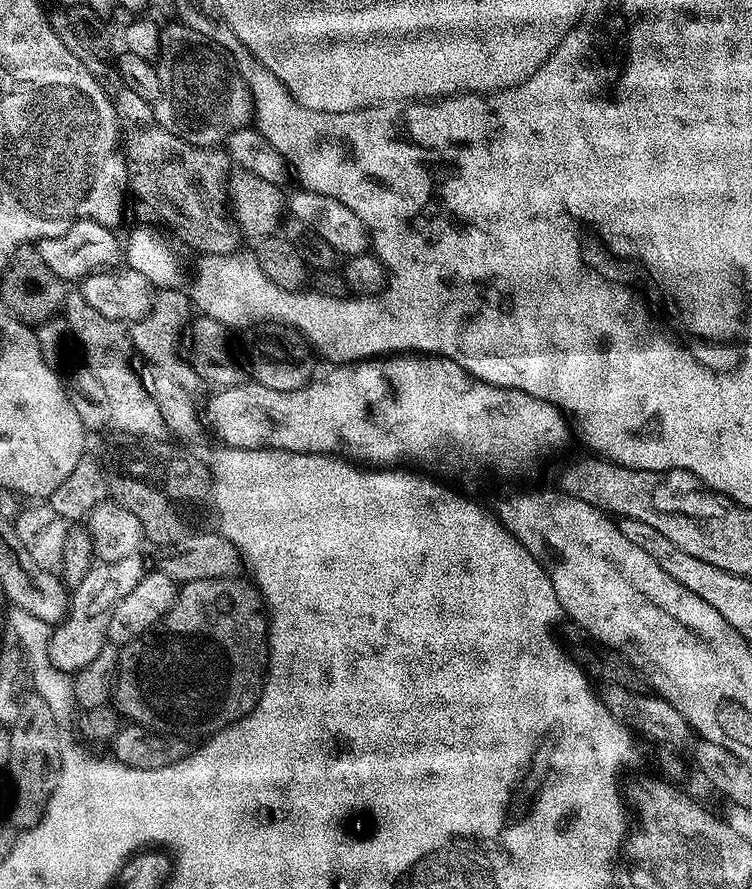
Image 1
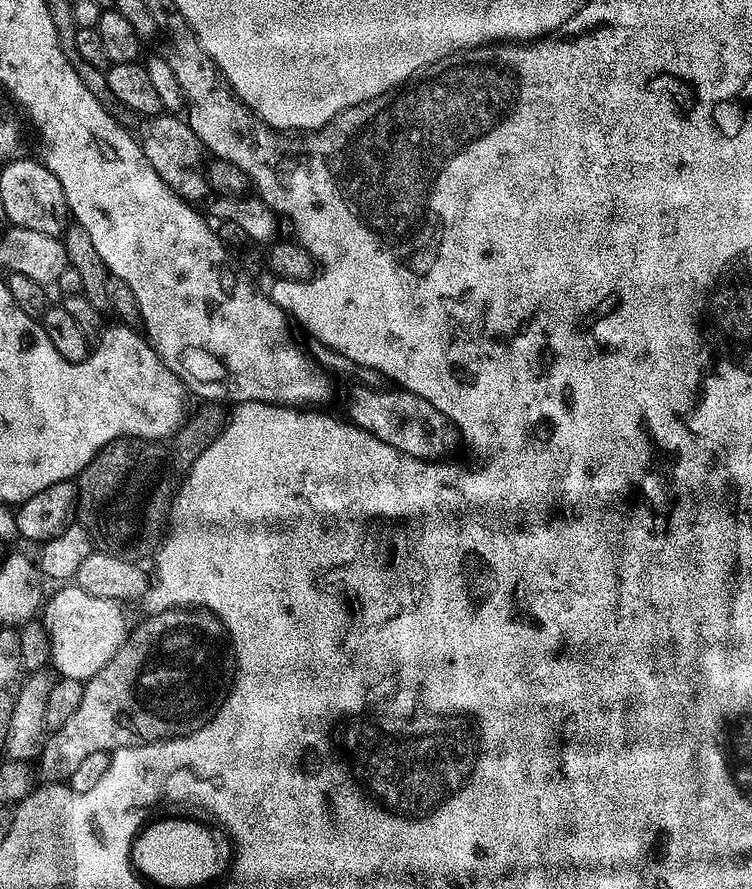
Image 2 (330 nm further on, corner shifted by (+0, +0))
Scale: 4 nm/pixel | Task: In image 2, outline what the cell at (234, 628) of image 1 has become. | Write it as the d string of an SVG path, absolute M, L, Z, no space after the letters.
M200 606L156 610L151 614L153 616L149 620L142 621L137 628L135 625L129 631L118 654L114 654L114 658L110 658L110 662L106 662L106 666L102 666L102 670L84 684L82 706L78 706L72 717L43 741L38 772L41 777L45 776L45 781L68 782L74 770L81 765L82 758L89 757L91 753L113 753L117 748L172 740L176 733L196 729L196 725L202 724L209 715L215 717L224 705L224 699L228 697L224 688L230 691L234 675L232 646L224 623Z

